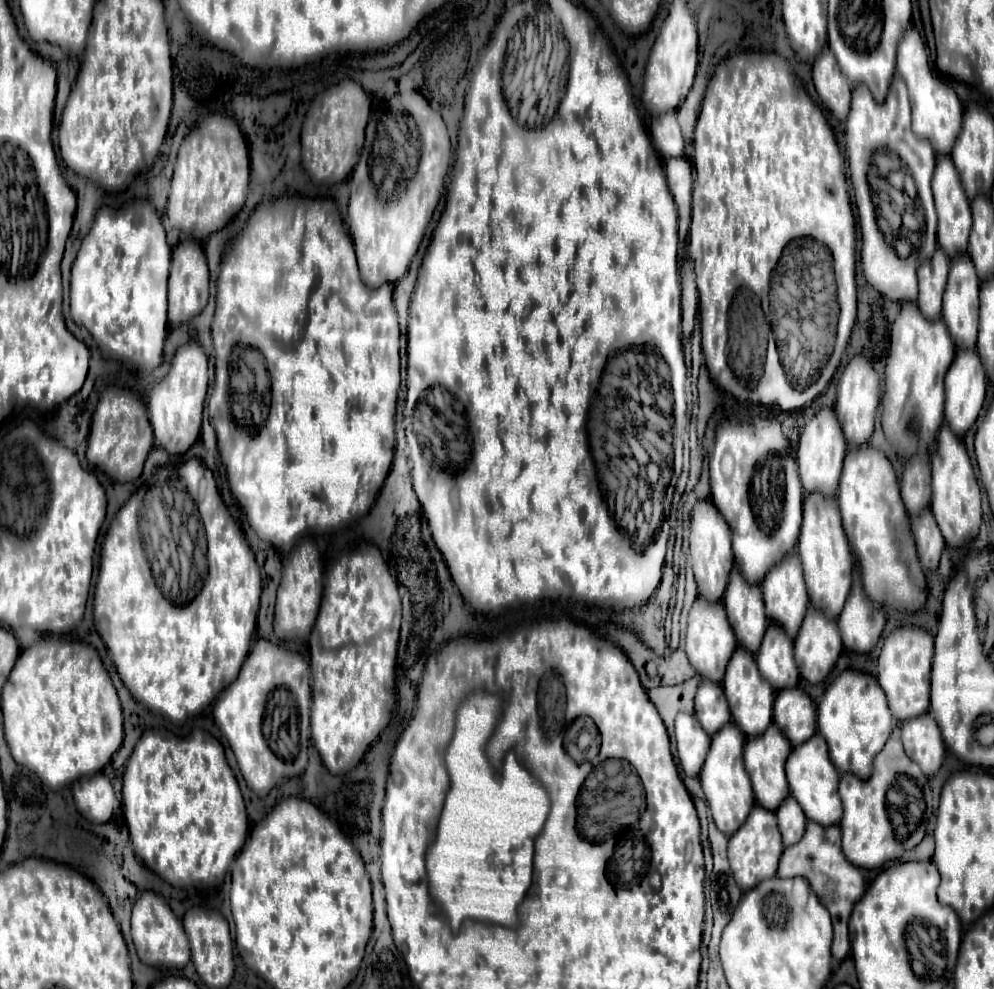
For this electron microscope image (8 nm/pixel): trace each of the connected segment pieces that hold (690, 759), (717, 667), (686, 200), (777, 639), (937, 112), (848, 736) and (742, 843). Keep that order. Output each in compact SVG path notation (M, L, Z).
M679 713L675 719L675 739L677 757L683 771L691 777L697 777L707 757L711 737L705 733L705 729L701 729L701 723L695 715Z
M699 595L693 603L693 609L689 611L689 623L687 623L685 651L687 651L689 663L695 667L695 671L701 677L707 677L719 683L721 677L725 675L725 667L735 647L737 647L737 639L725 617L725 605L721 605L721 601L715 601L715 603L705 601L705 597Z
M673 157L665 161L667 183L673 193L679 211L679 241L685 243L691 221L691 193L693 193L693 169L685 157Z
M773 623L767 627L761 649L757 653L757 667L761 669L765 681L769 681L769 685L773 685L777 691L795 687L799 683L799 669L793 657L793 641L785 637L785 631L777 629Z
M913 25L905 29L905 33L899 41L897 73L905 79L907 89L909 89L909 101L911 101L911 111L913 111L913 133L917 137L929 139L937 153L947 155L957 139L957 133L961 131L963 103L947 83L943 83L939 77L935 77L933 69L929 67L929 55L927 55L925 43Z
M845 669L827 685L817 707L817 727L829 745L829 757L839 771L855 773L861 779L871 775L873 757L891 735L891 713L875 675Z
M755 803L747 821L745 821L745 825L741 825L741 829L737 829L737 833L733 833L729 837L727 855L729 855L731 871L733 871L733 877L735 877L737 885L743 891L747 891L747 889L755 887L759 881L775 877L781 853L783 853L783 841L781 841L779 829L777 829L775 811L769 811L769 809Z

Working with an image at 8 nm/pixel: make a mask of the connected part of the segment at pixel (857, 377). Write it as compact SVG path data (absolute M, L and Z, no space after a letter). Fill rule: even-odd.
M857 353L847 367L843 369L843 375L837 383L837 401L835 401L835 413L839 411L839 423L843 427L845 439L851 447L863 445L869 441L875 425L875 415L881 403L881 379L879 373L871 367L867 357L863 353Z

